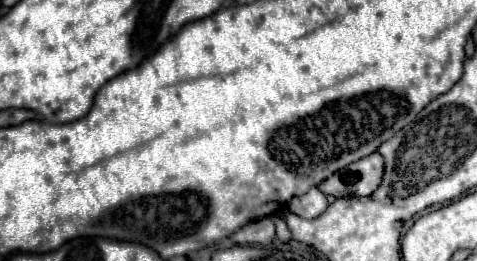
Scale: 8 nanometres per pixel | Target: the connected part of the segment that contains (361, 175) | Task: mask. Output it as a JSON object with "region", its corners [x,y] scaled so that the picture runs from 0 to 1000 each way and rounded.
{"region":[[[780,586],[704,655],[696,678],[675,693],[667,724],[692,755],[776,747],[797,709],[797,693],[801,693],[801,602],[792,586]]]}

